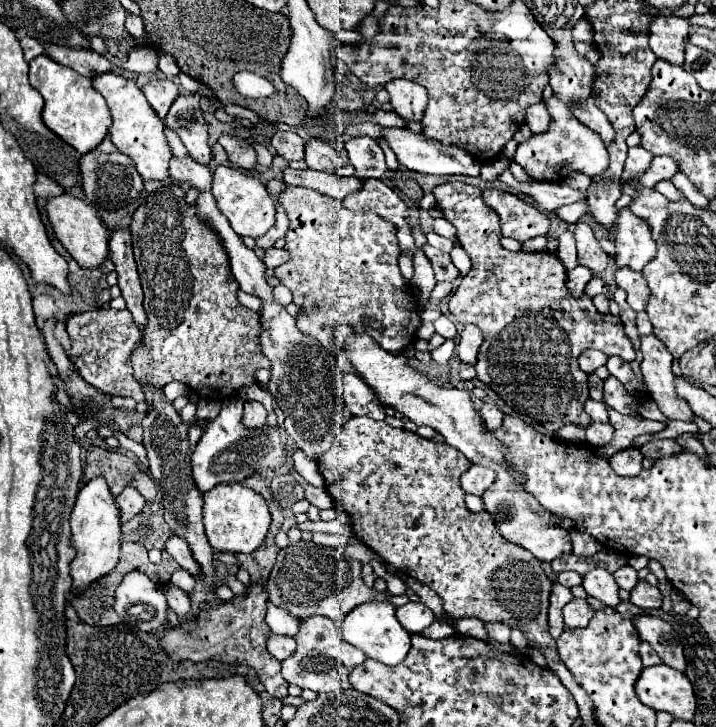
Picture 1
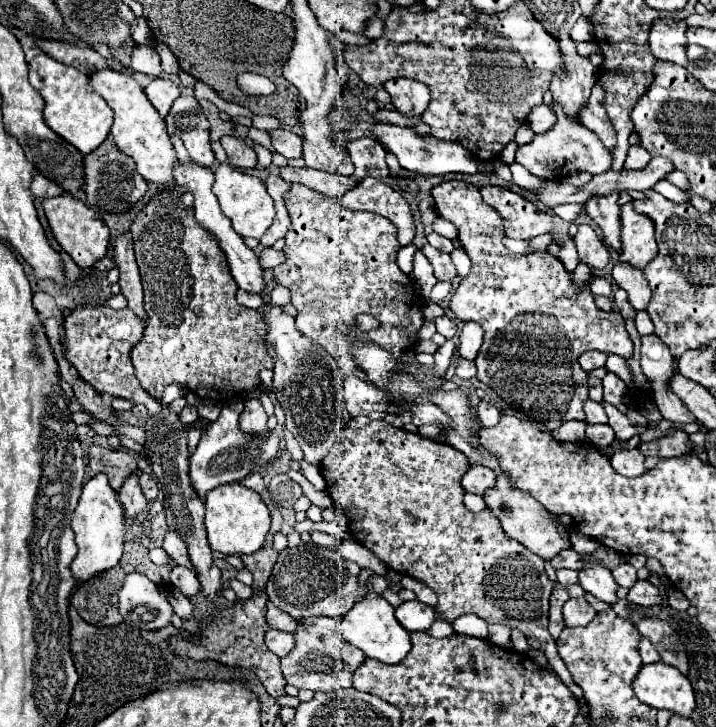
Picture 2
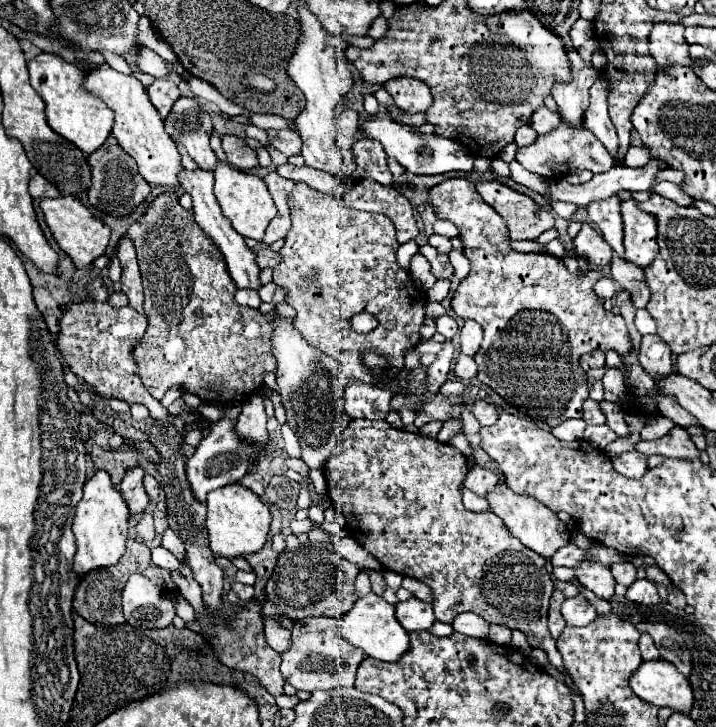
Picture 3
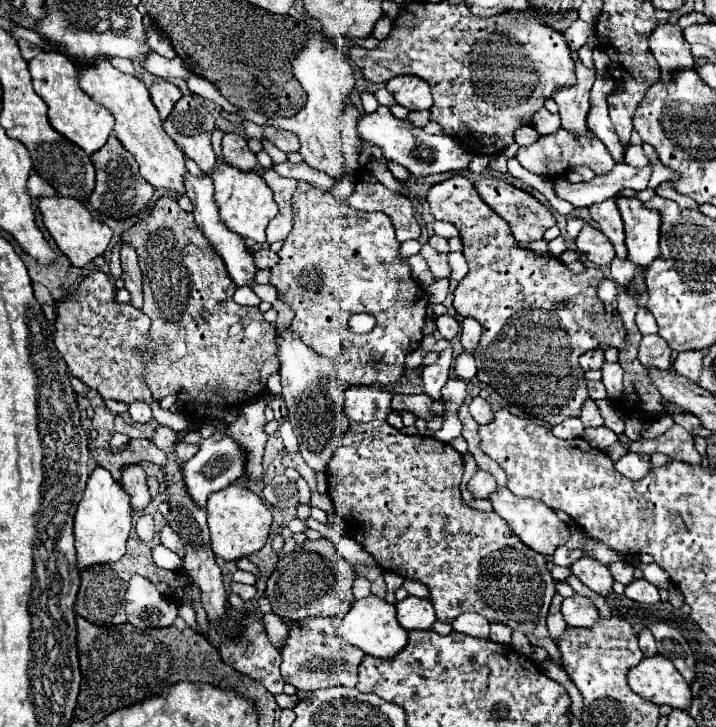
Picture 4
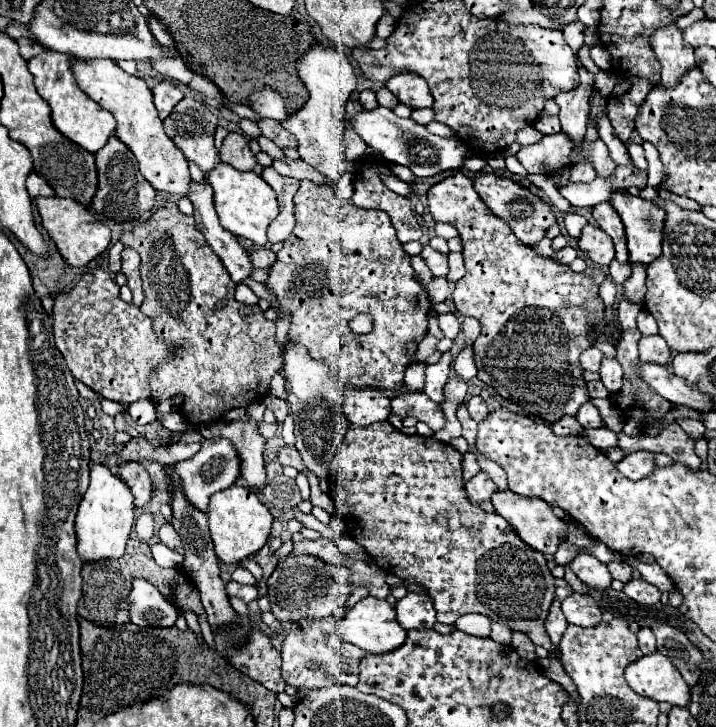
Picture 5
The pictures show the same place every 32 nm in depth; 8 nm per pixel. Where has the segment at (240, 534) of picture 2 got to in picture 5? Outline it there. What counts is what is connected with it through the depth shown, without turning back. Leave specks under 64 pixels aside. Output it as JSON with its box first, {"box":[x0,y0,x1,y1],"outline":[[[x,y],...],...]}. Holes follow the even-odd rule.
{"box":[208,484,272,564],"outline":[[[232,484],[210,496],[208,504],[208,526],[216,556],[226,564],[238,564],[240,560],[256,554],[270,538],[272,514],[260,502],[260,498],[242,484]]]}

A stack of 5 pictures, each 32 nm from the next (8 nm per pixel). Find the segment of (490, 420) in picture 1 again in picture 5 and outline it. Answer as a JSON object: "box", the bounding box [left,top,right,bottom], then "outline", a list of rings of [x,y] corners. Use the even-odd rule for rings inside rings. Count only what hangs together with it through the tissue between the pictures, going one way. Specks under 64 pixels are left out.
{"box":[468,396,490,422],"outline":[[[472,396],[470,400],[468,400],[468,412],[470,412],[470,416],[476,420],[476,422],[482,422],[482,420],[486,420],[488,418],[488,414],[490,414],[490,410],[488,410],[488,406],[486,406],[486,402],[480,398],[480,396]]]}

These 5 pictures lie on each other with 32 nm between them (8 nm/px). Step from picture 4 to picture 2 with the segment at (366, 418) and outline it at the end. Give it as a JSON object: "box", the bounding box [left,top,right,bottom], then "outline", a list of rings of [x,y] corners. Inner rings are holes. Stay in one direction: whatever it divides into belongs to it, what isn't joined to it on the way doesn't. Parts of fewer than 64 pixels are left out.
{"box":[344,376,388,420],"outline":[[[356,376],[344,378],[344,400],[352,416],[368,416],[372,420],[384,420],[386,416],[388,400],[384,392]]]}

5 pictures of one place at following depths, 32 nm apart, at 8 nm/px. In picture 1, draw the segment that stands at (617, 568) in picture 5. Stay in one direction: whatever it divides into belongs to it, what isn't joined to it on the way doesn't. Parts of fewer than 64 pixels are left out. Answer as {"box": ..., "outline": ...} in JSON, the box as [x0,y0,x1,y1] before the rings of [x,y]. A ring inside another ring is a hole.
{"box":[614,566,638,592],"outline":[[[622,566],[622,568],[618,568],[614,572],[614,580],[616,580],[616,584],[620,588],[630,592],[636,586],[636,582],[638,582],[638,574],[636,574],[636,570],[632,566]]]}

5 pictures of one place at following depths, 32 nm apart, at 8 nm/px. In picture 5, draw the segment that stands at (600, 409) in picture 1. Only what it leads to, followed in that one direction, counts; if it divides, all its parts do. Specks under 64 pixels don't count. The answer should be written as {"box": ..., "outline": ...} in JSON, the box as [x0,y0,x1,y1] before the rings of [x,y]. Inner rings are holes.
{"box":[578,400,602,428],"outline":[[[588,400],[580,412],[578,412],[578,422],[584,426],[584,428],[600,428],[602,426],[602,418],[600,418],[600,412],[598,408],[592,404],[592,400]]]}

